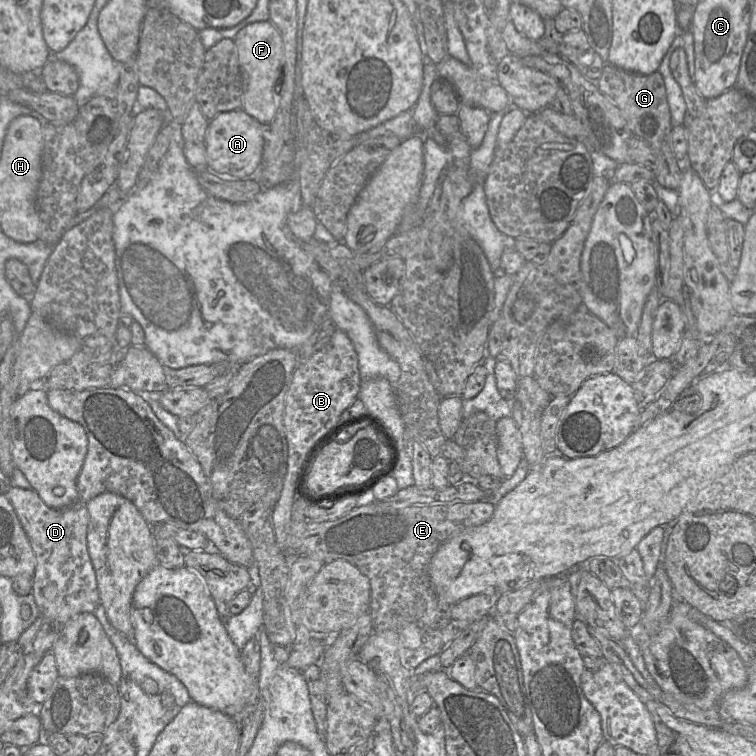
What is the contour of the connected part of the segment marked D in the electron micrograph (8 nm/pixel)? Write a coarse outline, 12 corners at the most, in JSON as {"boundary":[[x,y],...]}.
{"boundary":[[8,497],[37,559],[39,617],[65,626],[100,594],[86,503]]}

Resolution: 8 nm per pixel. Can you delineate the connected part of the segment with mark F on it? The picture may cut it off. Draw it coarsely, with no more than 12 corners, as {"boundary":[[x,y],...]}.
{"boundary":[[268,21],[233,39],[242,109],[262,125],[274,118],[283,41]]}

